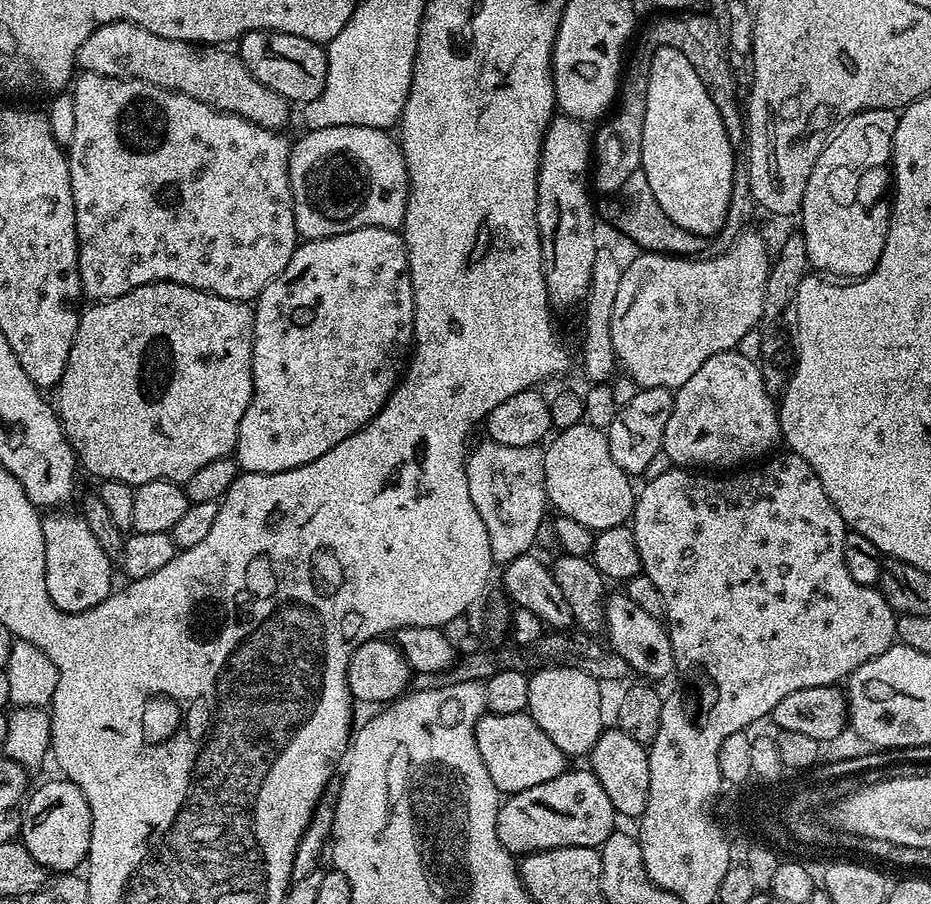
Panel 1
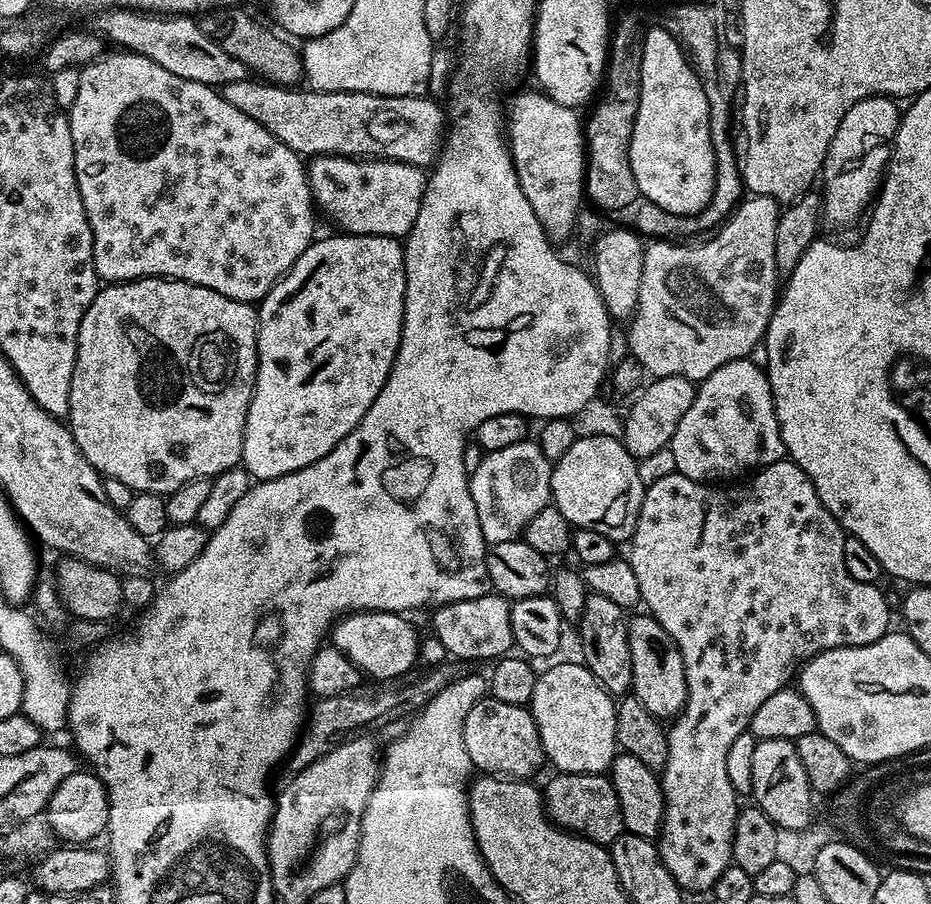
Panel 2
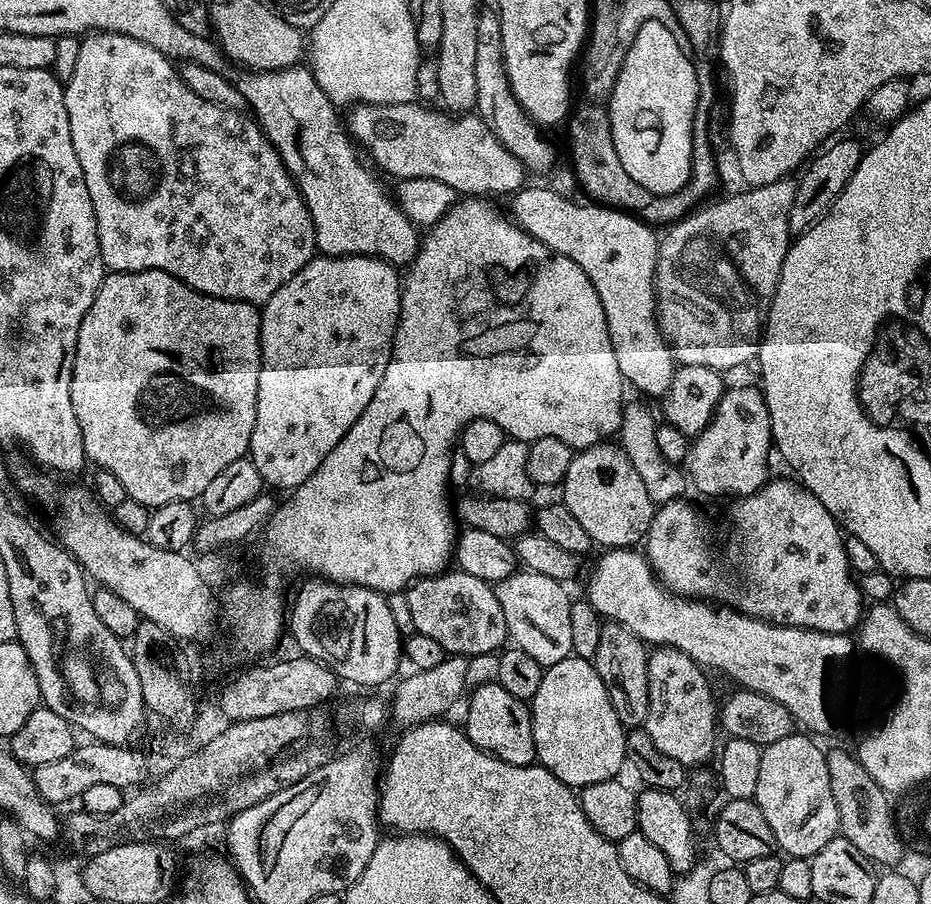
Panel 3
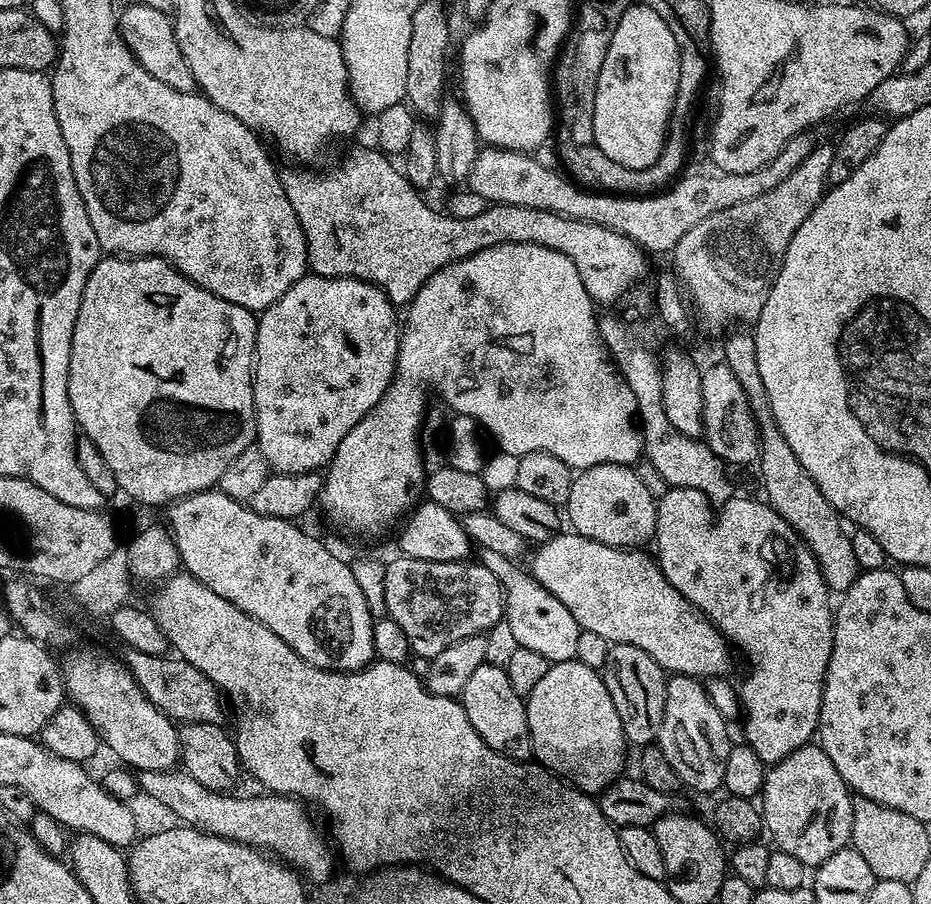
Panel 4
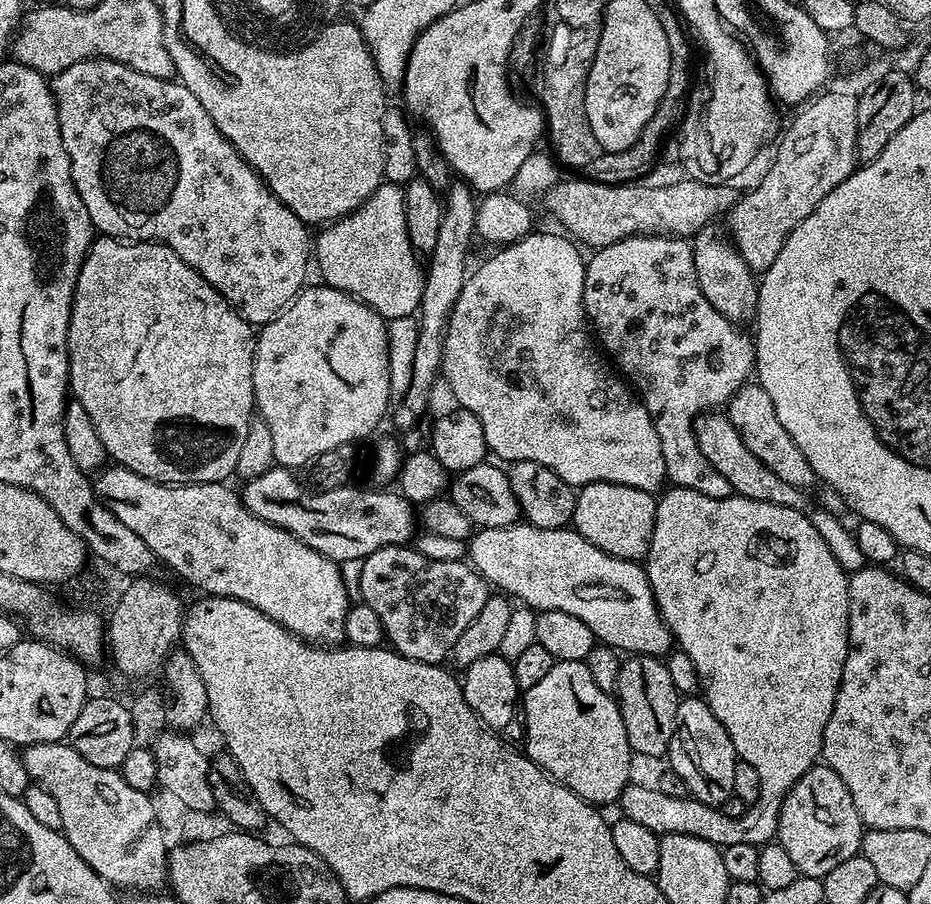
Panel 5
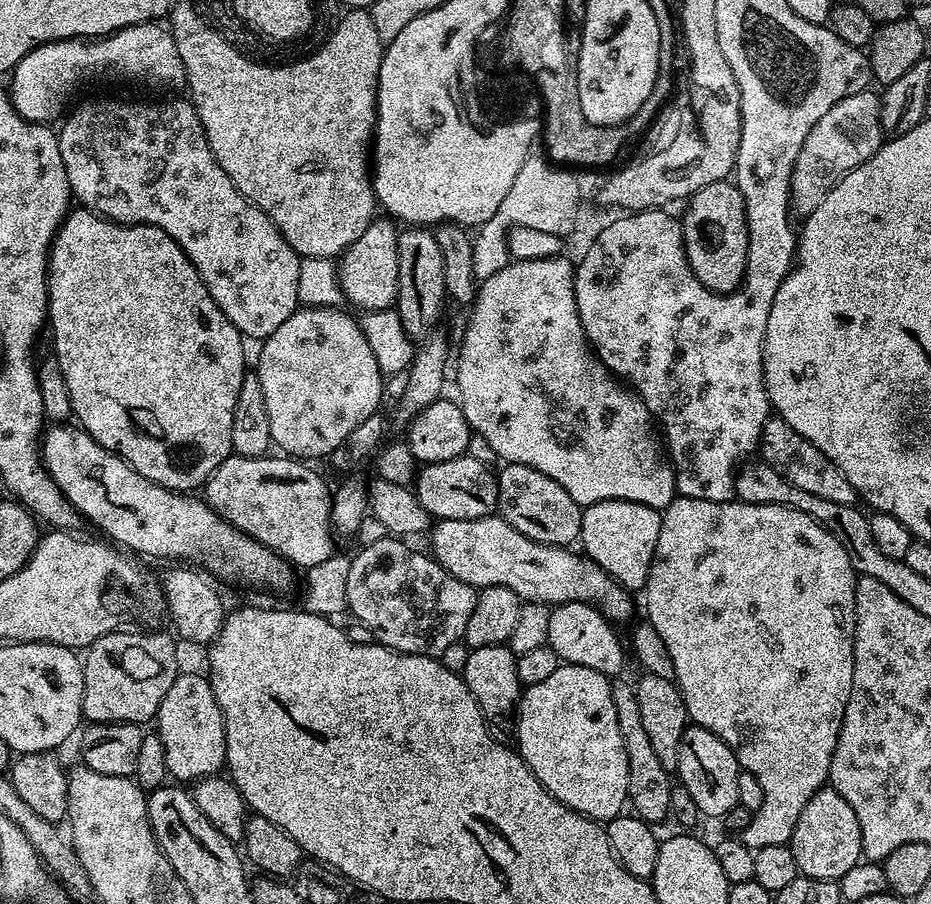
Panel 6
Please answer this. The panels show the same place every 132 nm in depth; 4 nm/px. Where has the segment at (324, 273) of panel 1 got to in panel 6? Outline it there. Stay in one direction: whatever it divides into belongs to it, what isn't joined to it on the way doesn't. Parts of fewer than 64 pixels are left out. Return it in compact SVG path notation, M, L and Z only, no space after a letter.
M340 306L297 307L296 312L290 314L290 318L286 318L286 322L282 322L282 326L278 326L278 330L274 330L274 334L267 336L259 345L260 361L256 364L254 375L258 382L262 382L262 398L266 398L272 443L289 457L331 457L332 451L342 446L342 442L358 430L360 423L381 411L380 399L384 396L386 380L380 374L378 358L374 358L374 350L370 350L370 342L360 327L359 319L342 309Z

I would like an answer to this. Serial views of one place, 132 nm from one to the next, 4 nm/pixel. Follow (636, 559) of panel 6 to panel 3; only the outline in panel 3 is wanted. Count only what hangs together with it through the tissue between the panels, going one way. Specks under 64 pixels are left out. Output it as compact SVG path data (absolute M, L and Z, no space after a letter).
M601 442L579 449L572 457L570 470L566 470L562 491L562 503L590 534L593 545L604 550L632 548L647 536L654 503L619 443Z

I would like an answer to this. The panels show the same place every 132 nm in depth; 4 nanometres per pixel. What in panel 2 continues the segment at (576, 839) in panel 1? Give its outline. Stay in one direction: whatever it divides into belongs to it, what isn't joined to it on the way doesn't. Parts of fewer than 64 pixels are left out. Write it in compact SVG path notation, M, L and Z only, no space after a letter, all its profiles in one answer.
M562 772L553 777L553 780L542 788L544 806L552 823L605 846L613 844L625 832L622 806L618 806L618 794L614 794L614 786L607 775L598 772Z

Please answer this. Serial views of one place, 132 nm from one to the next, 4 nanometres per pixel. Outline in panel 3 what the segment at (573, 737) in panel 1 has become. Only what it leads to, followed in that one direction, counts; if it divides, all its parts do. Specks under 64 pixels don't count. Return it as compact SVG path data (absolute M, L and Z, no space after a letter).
M568 655L556 665L545 667L542 686L538 686L538 694L534 694L530 707L534 726L536 760L540 767L550 770L561 782L573 790L585 788L594 782L615 780L621 775L620 767L625 767L626 764L624 754L626 729L620 723L618 714L614 714L610 694L602 678L598 678L598 670L592 665L591 660Z

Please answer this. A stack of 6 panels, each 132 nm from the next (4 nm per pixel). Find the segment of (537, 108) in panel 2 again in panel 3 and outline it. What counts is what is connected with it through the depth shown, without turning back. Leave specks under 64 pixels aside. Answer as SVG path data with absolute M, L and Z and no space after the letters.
M481 11L478 18L478 46L474 62L474 78L478 81L475 111L486 122L486 126L490 126L494 138L498 138L498 142L502 142L502 146L506 146L506 150L510 150L510 154L514 154L514 158L518 158L518 162L522 162L522 166L529 173L551 173L557 163L556 152L552 149L551 142L540 133L543 131L536 121L528 117L514 98L508 76L504 72L504 55L501 46L502 26L499 15L495 11Z

